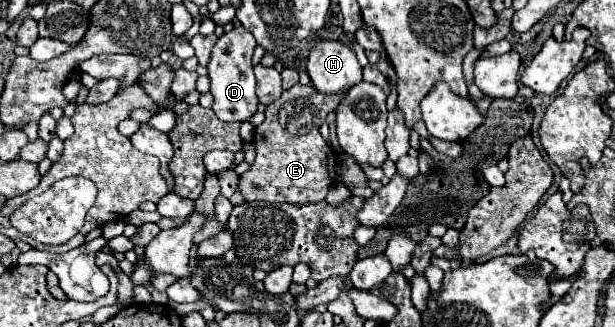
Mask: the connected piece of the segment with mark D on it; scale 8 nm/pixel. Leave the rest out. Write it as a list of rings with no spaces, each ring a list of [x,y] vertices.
[[[244,26],[226,30],[212,48],[210,62],[208,62],[210,94],[214,96],[212,110],[222,122],[244,122],[250,120],[250,116],[258,110],[256,78],[252,72],[254,48],[256,48],[256,40]]]

